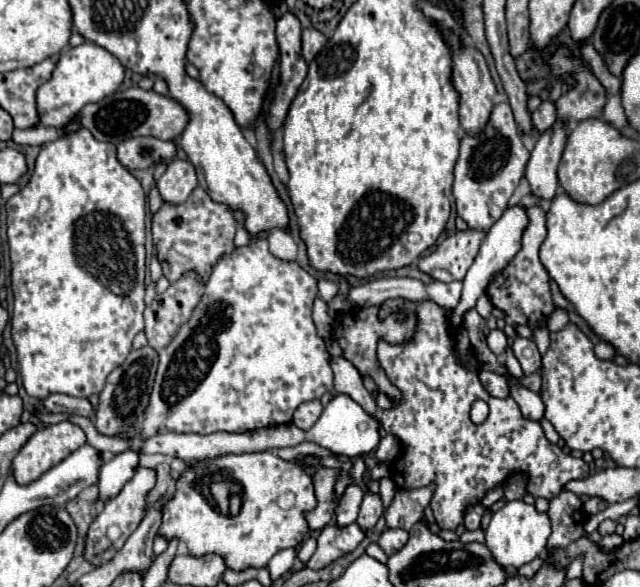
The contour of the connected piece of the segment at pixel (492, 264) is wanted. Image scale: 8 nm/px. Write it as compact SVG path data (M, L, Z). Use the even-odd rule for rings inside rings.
M509 207L503 217L489 229L487 237L483 239L481 247L479 247L479 253L475 257L475 263L471 265L471 269L467 271L465 279L463 279L463 295L461 295L461 303L457 305L457 309L451 313L451 323L455 327L461 327L461 315L475 307L475 301L485 293L485 287L489 285L489 281L497 275L497 271L501 271L511 259L513 255L519 251L521 247L521 235L523 235L523 229L527 225L527 215L525 215L525 207Z

